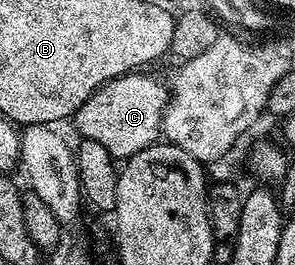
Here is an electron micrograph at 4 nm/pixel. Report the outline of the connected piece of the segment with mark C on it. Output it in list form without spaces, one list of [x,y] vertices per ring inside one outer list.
[[[149,73],[120,75],[105,83],[72,116],[76,134],[82,140],[90,139],[105,146],[107,153],[116,161],[124,161],[135,153],[147,149],[162,138],[161,119],[169,103],[170,88],[161,79]]]

